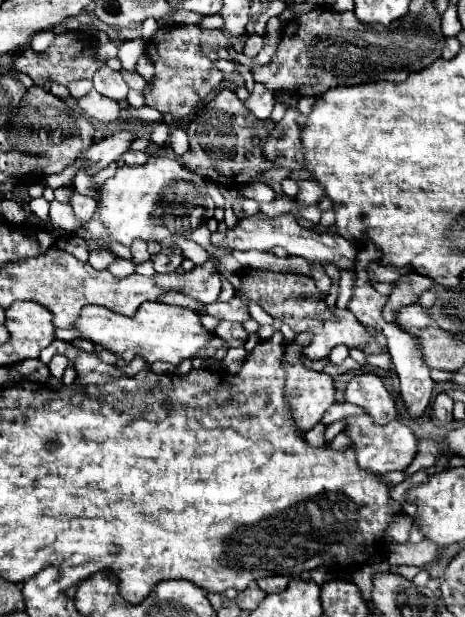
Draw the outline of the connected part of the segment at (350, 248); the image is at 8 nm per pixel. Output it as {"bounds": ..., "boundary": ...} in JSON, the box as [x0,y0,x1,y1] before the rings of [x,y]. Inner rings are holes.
{"bounds":[212,214,356,269],"boundary":[[[284,214],[274,219],[262,219],[262,217],[244,217],[238,221],[236,227],[232,227],[228,233],[212,233],[212,243],[216,247],[230,247],[238,251],[258,249],[258,251],[270,251],[272,247],[282,247],[288,251],[288,255],[300,255],[308,259],[310,263],[334,263],[342,269],[354,269],[356,259],[356,245],[340,235],[332,235],[328,232],[315,233],[308,228],[298,226],[297,220],[291,214]]]}

